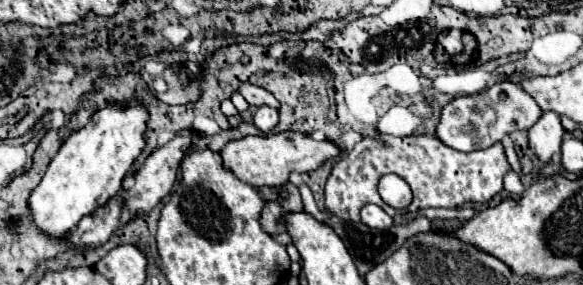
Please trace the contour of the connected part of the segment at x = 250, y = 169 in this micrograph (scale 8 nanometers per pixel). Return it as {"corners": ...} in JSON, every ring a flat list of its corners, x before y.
{"corners":[[279,132,267,136,247,136,243,140,233,140,221,150,223,164,237,174,239,180,251,186,283,186,291,172,313,172,325,160,341,156,343,150,333,142,317,142,301,132]]}

